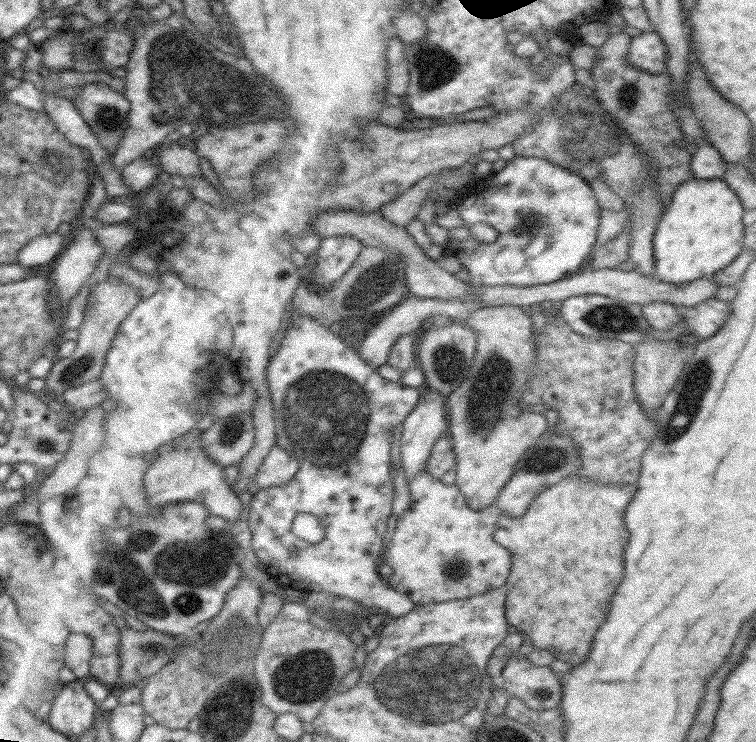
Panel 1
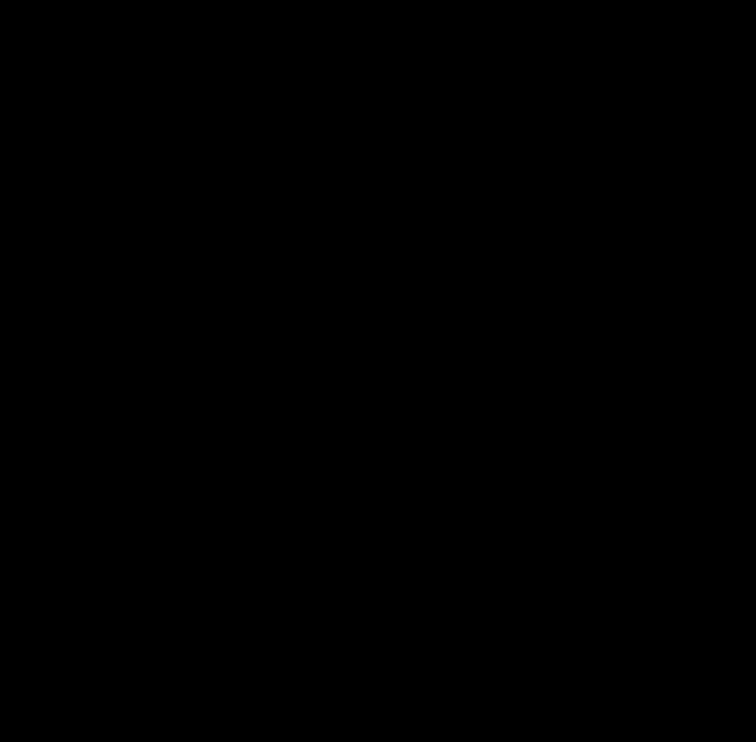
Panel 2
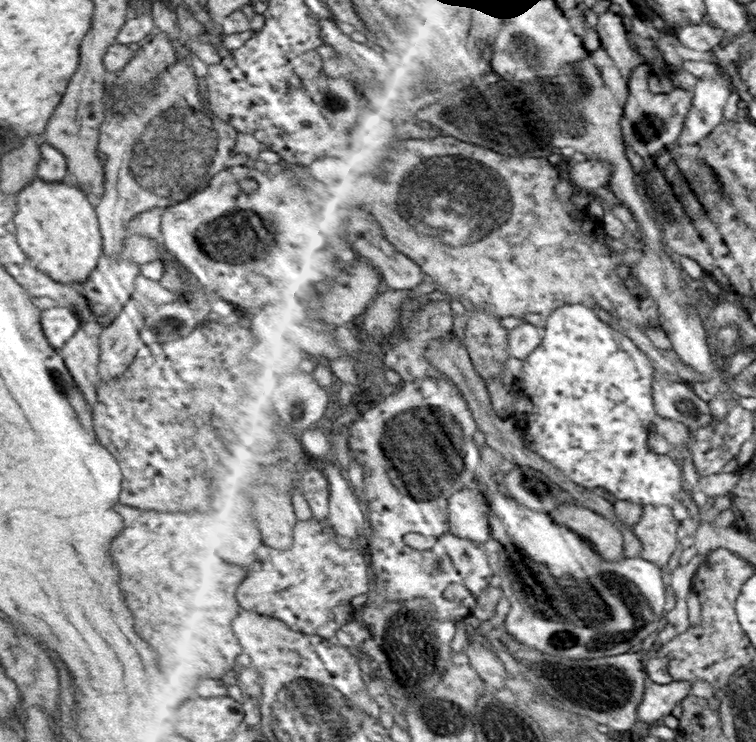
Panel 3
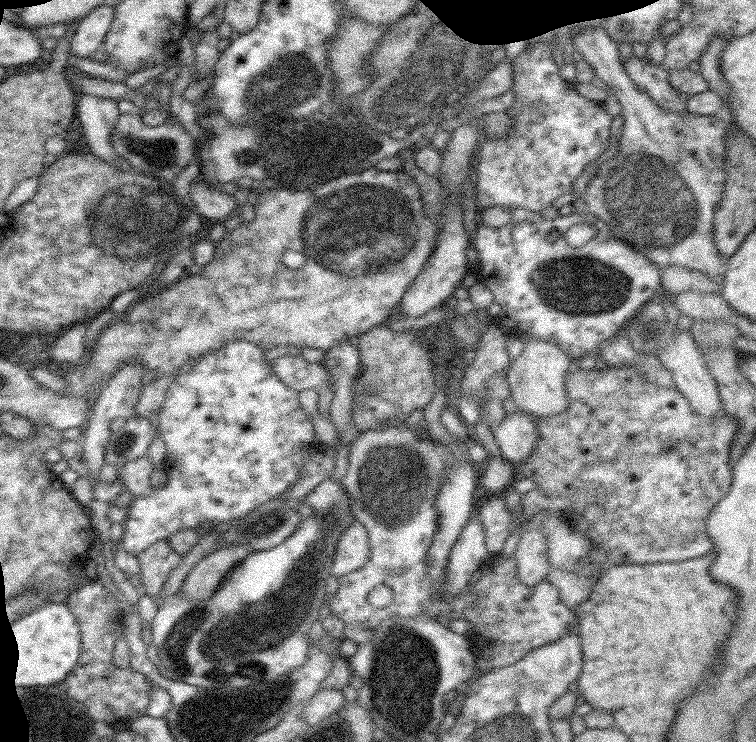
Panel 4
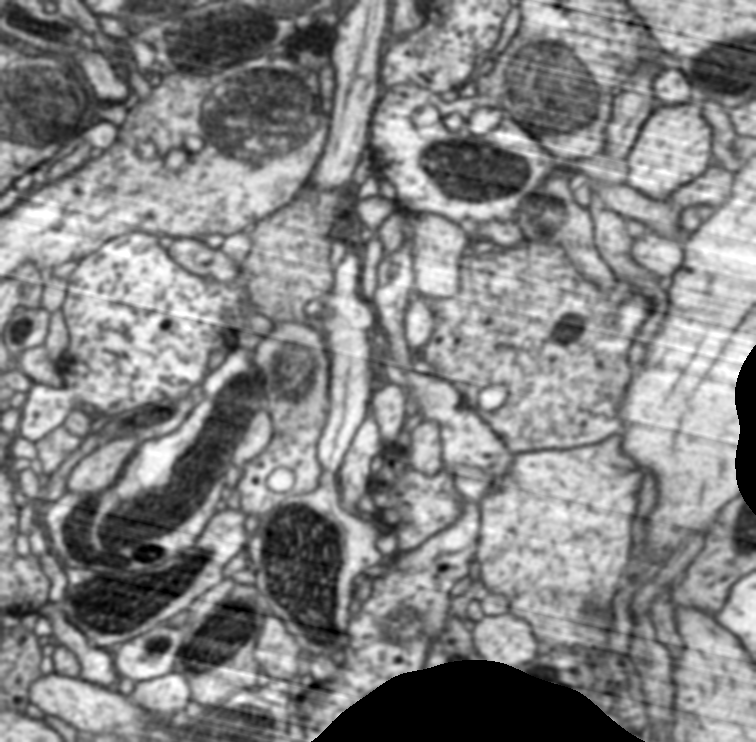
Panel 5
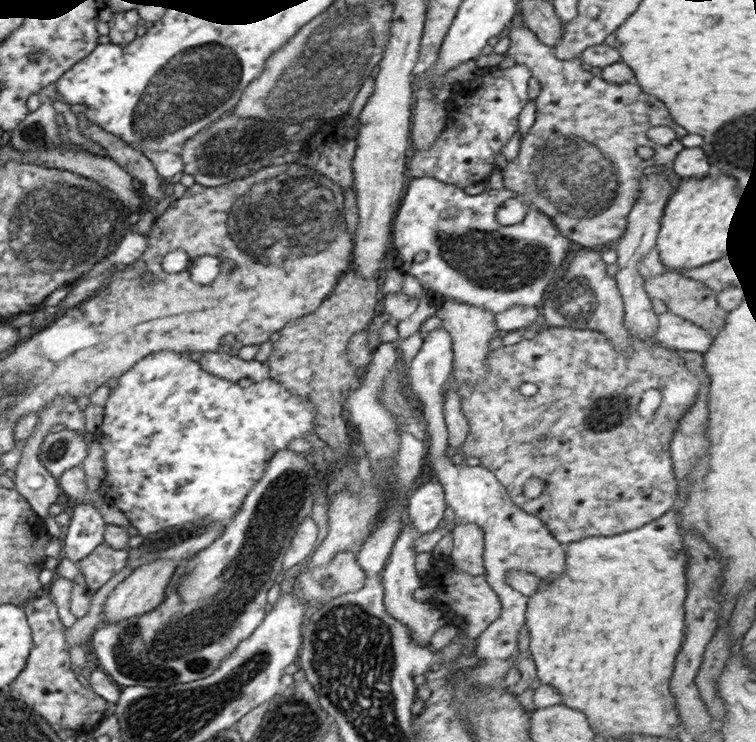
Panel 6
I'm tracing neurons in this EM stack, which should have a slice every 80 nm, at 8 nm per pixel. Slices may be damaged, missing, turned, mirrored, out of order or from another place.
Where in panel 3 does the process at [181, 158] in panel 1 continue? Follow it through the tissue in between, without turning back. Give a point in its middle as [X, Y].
[590, 174]

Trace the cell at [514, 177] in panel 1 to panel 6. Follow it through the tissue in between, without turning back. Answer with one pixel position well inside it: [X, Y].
[470, 257]

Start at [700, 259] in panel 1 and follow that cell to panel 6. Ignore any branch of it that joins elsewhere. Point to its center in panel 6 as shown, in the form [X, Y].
[702, 218]

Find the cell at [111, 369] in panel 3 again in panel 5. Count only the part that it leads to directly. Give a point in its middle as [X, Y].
[554, 216]

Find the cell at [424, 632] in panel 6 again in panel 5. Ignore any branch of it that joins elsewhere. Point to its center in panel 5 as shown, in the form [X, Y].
[355, 474]

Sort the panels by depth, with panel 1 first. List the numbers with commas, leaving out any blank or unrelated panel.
1, 3, 4, 5, 6

